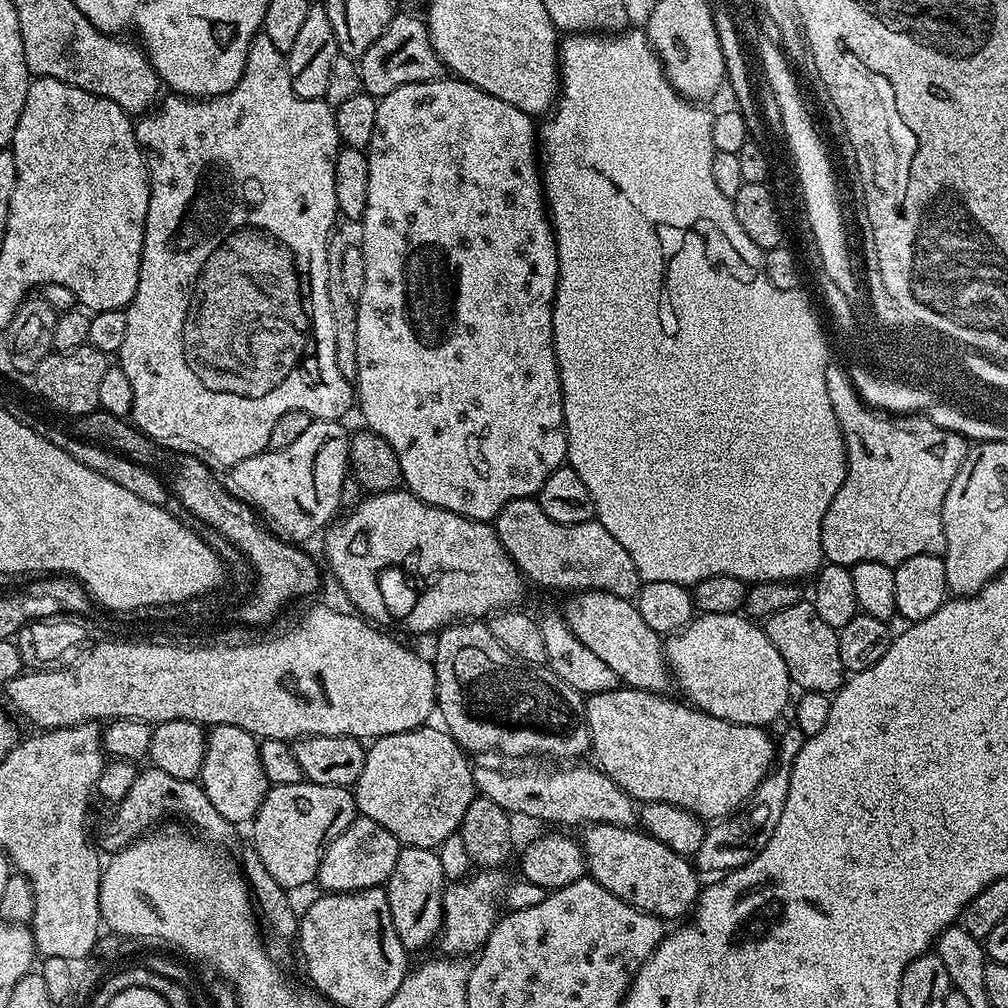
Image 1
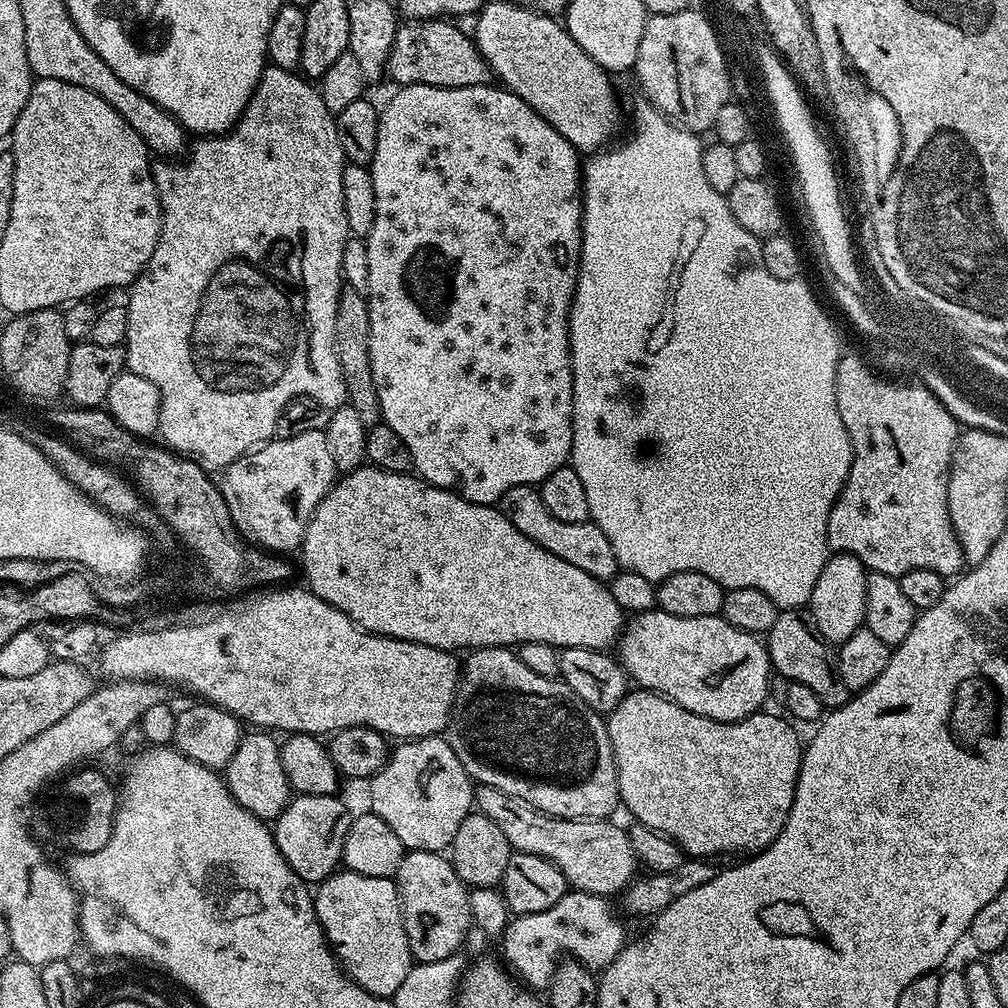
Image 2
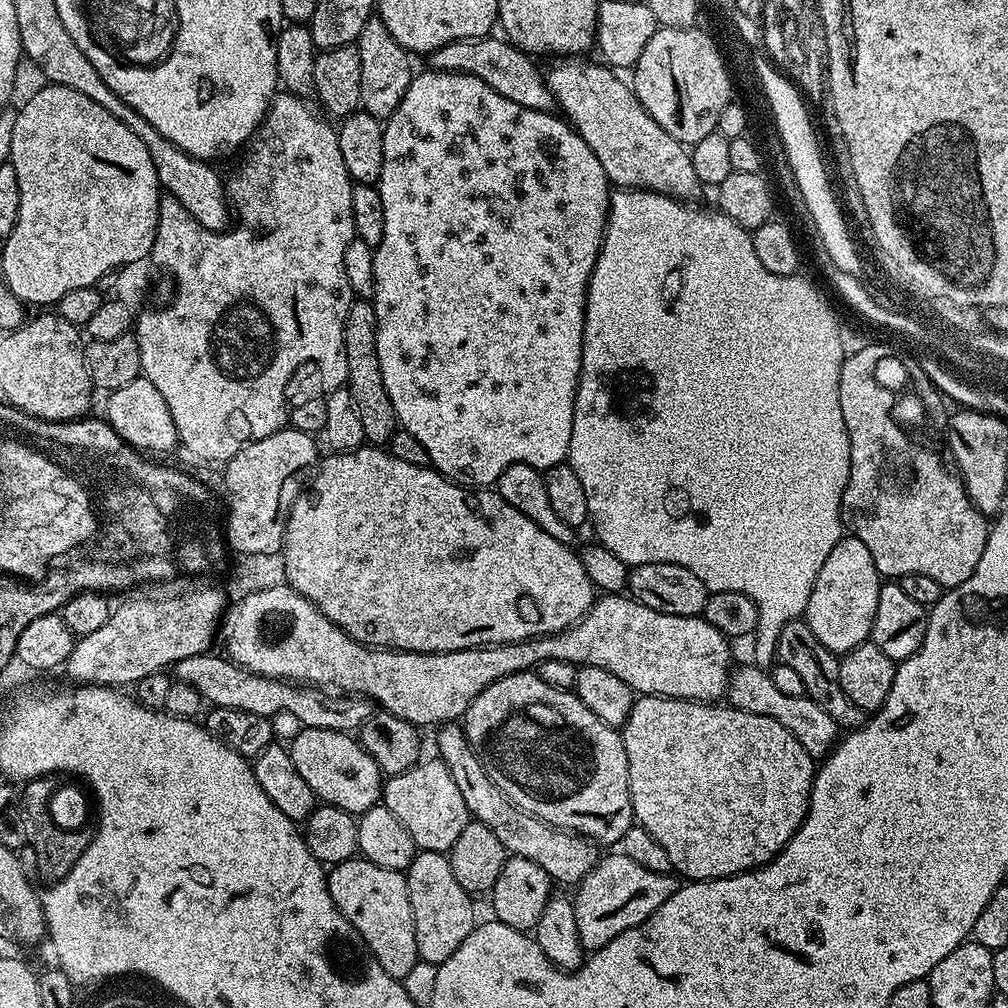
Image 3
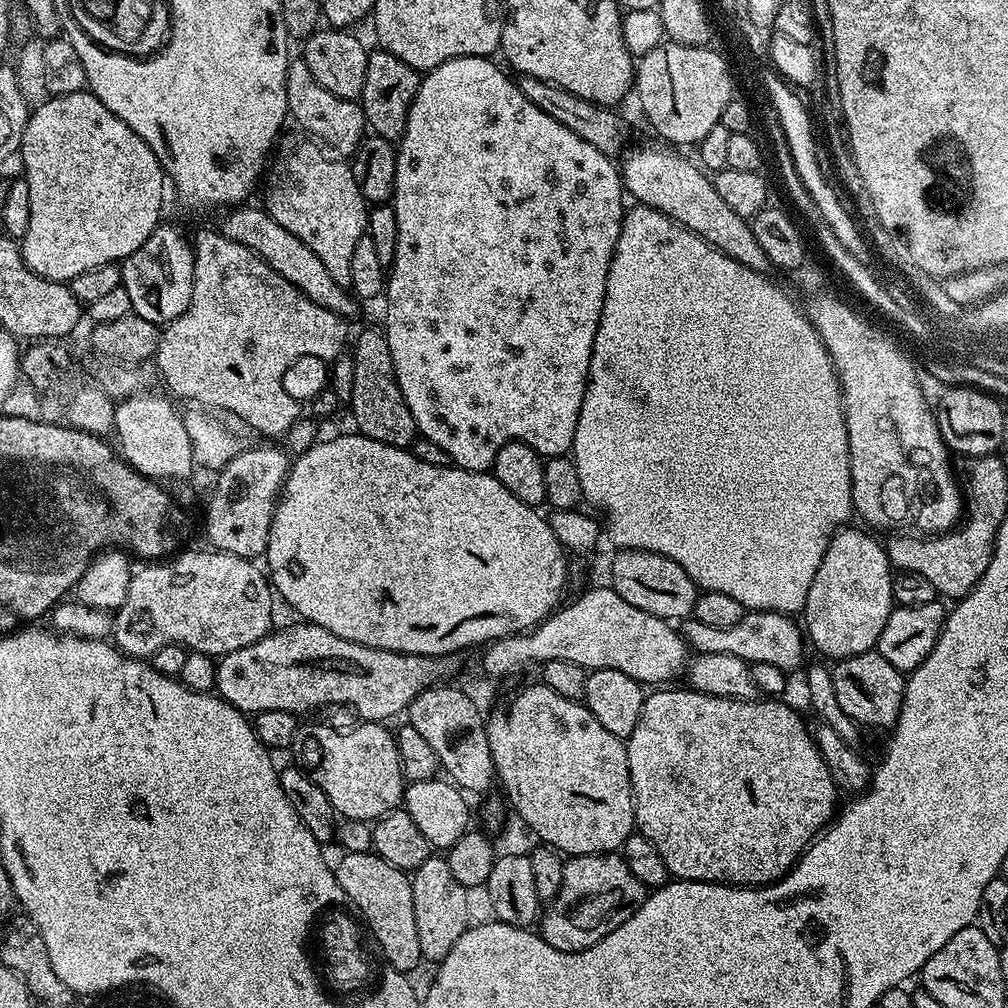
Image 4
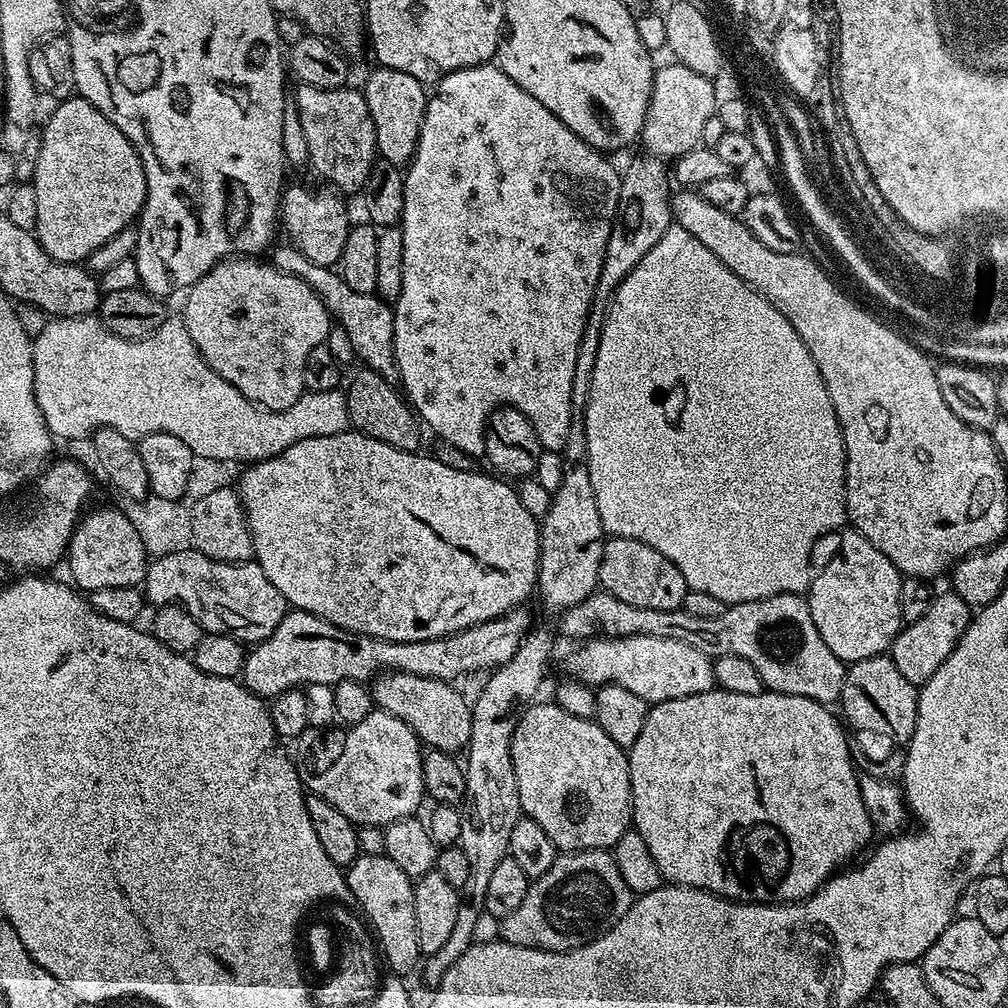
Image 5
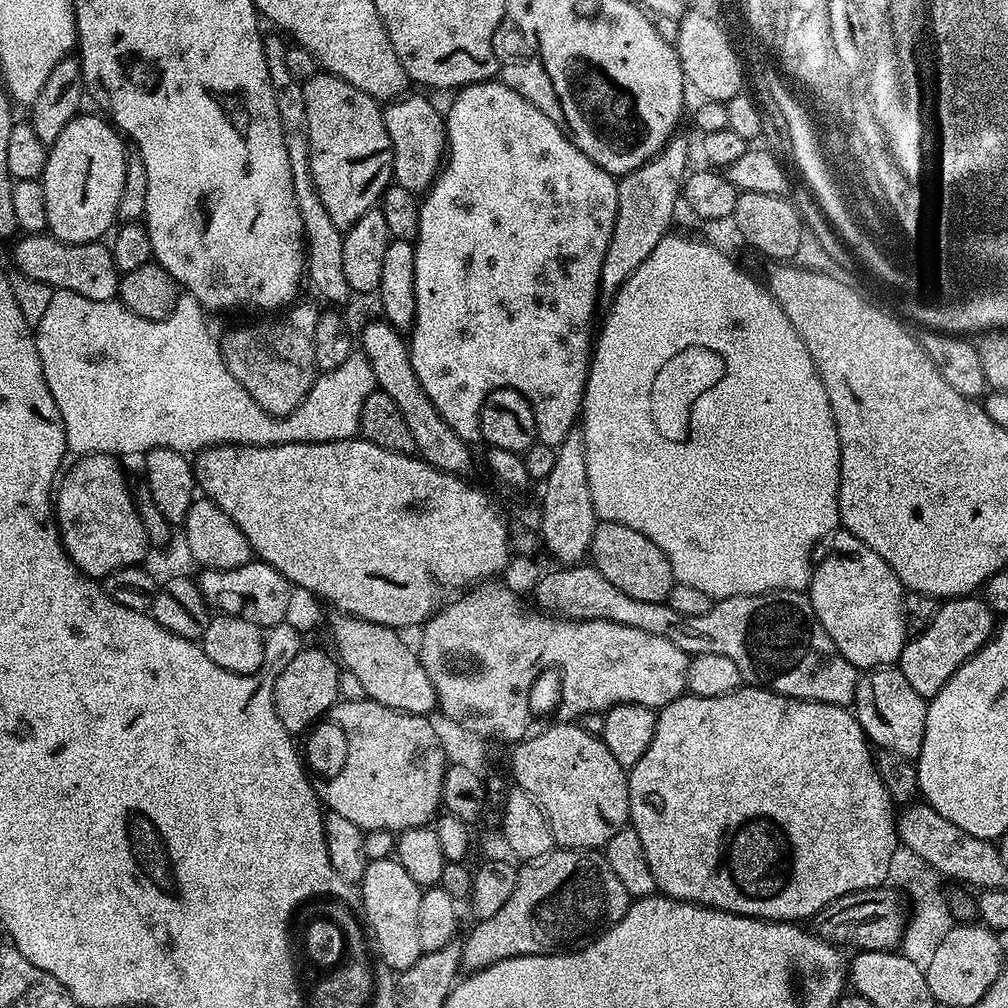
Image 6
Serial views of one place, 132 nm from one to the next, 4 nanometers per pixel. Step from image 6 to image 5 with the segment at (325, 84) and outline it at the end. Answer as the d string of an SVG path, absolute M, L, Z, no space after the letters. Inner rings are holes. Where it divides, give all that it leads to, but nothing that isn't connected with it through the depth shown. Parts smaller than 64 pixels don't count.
M300 84L297 89L294 103L305 131L311 166L316 167L322 179L329 180L324 182L341 193L363 189L378 159L374 122L363 91L356 89L355 92L352 86L322 90L309 84Z

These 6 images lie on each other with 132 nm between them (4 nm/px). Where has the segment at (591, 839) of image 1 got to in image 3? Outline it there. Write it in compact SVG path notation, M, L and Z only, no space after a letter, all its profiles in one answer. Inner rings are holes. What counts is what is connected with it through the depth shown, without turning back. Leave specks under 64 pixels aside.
M459 723L441 724L437 732L440 732L436 736L439 759L450 770L450 778L458 782L458 790L462 790L462 799L466 802L469 817L475 823L490 826L490 831L498 838L498 842L502 842L505 853L530 858L530 862L542 866L548 879L557 885L575 886L586 874L590 874L598 859L598 848L593 841L574 832L565 832L563 828L551 828L549 824L534 818L529 812L523 812L513 800L506 798L506 794L502 794L502 790L498 790L496 783L490 778L490 774L486 774Z

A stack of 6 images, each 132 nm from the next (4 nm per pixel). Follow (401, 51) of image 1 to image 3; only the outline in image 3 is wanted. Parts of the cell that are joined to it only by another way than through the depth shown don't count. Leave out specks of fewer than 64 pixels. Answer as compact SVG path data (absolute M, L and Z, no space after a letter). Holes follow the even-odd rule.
M477 37L475 40L455 40L429 55L429 64L435 71L468 73L486 82L488 86L504 98L510 98L527 109L539 112L552 112L557 107L556 99L550 90L543 71L532 62L533 57L524 53L515 44L503 37Z

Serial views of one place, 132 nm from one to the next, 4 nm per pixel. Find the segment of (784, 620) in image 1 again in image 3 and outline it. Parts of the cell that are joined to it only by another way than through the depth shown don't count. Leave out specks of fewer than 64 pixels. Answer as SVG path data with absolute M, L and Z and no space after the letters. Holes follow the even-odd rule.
M791 620L782 626L782 634L778 638L776 656L779 663L791 666L802 678L804 695L809 696L842 730L855 730L864 725L866 713L858 706L854 706L854 701L846 695L846 690L842 690L840 681L840 656L837 653L826 650L818 638L814 638L814 630L810 630L807 620Z

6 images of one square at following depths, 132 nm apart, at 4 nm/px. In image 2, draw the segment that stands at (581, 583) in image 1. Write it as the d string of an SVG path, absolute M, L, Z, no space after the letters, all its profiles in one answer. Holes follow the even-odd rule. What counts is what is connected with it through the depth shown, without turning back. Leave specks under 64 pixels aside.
M533 485L514 486L506 490L498 507L506 518L510 518L510 522L514 522L517 530L526 534L526 538L542 546L542 550L562 558L562 562L570 562L570 566L578 566L578 570L586 570L586 574L605 582L611 581L616 575L618 565L606 534L602 534L602 530L598 530L598 526L591 522L575 524L562 522L562 518L554 518L554 514L546 510L546 502L542 502L539 491Z

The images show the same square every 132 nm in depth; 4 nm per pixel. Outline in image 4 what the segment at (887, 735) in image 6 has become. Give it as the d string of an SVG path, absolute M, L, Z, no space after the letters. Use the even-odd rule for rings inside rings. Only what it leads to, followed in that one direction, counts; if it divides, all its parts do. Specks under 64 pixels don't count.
M875 650L863 652L857 656L846 656L835 661L831 669L834 678L834 694L838 697L838 706L850 714L862 726L891 729L895 725L904 701L905 673L899 672L882 654Z

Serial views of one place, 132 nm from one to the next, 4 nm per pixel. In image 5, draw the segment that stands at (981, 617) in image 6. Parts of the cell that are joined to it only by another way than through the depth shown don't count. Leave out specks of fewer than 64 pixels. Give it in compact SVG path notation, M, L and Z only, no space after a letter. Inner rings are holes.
M945 590L941 596L940 593L933 595L930 610L926 610L926 614L918 618L918 622L904 624L892 643L890 655L902 678L906 678L906 682L911 684L923 686L934 674L934 670L938 670L938 666L942 666L942 662L950 658L962 634L966 634L973 615L973 609L966 602L962 602L956 592Z

